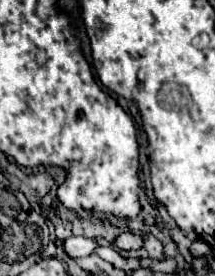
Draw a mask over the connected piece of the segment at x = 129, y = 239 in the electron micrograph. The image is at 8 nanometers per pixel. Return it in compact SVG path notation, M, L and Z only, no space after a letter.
M125 231L125 233L119 233L113 241L113 245L119 249L119 251L139 251L143 245L145 245L145 239L133 231Z

